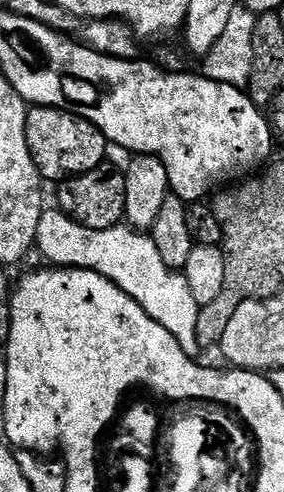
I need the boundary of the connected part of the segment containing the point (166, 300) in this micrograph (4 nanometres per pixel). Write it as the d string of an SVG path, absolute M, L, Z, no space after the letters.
M52 207L43 212L41 223L37 223L35 245L37 253L39 249L40 255L47 260L44 262L52 266L88 269L105 275L105 279L121 287L125 295L132 297L153 320L161 323L161 327L165 327L165 331L169 331L177 339L177 343L181 343L181 351L185 351L192 359L200 356L197 315L201 306L197 299L193 299L193 291L189 291L186 276L165 267L157 247L146 232L136 231L123 223L112 229L81 227L81 223Z

